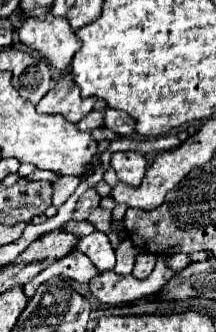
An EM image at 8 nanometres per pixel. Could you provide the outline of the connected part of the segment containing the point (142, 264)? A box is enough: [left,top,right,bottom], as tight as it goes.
[132,253,156,279]

